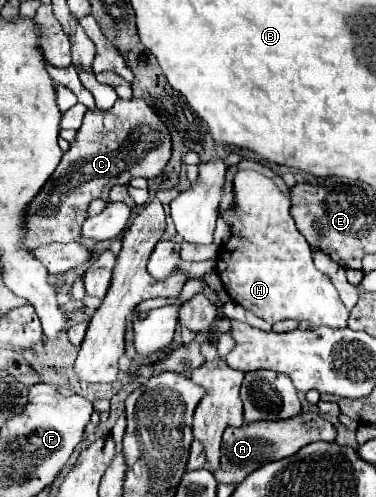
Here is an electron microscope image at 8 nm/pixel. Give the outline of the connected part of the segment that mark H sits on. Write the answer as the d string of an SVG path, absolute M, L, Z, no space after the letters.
M250 169L238 171L234 177L234 203L224 213L224 221L230 225L230 239L220 247L216 273L220 275L224 289L234 303L252 311L256 317L264 319L270 325L282 319L296 319L308 321L310 327L346 327L350 311L340 301L340 295L330 279L314 267L312 249L308 247L304 235L296 229L294 219L290 217L290 197L284 195L272 179Z

